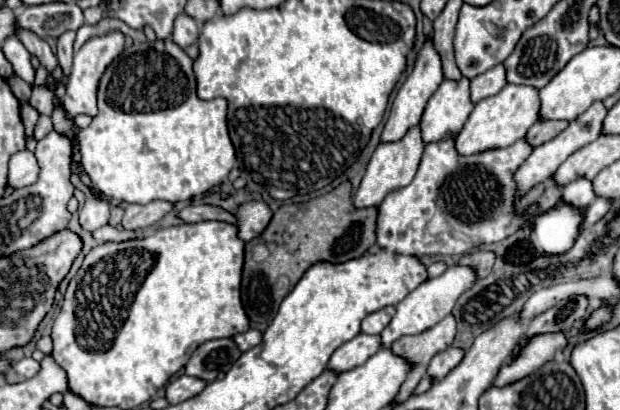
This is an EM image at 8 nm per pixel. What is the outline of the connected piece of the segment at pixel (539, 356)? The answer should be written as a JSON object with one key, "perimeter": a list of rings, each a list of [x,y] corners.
{"perimeter":[[[535,336],[523,350],[517,360],[513,360],[509,366],[503,366],[495,378],[495,386],[505,386],[515,380],[525,378],[529,372],[535,372],[553,358],[555,350],[563,348],[567,344],[565,336]]]}

